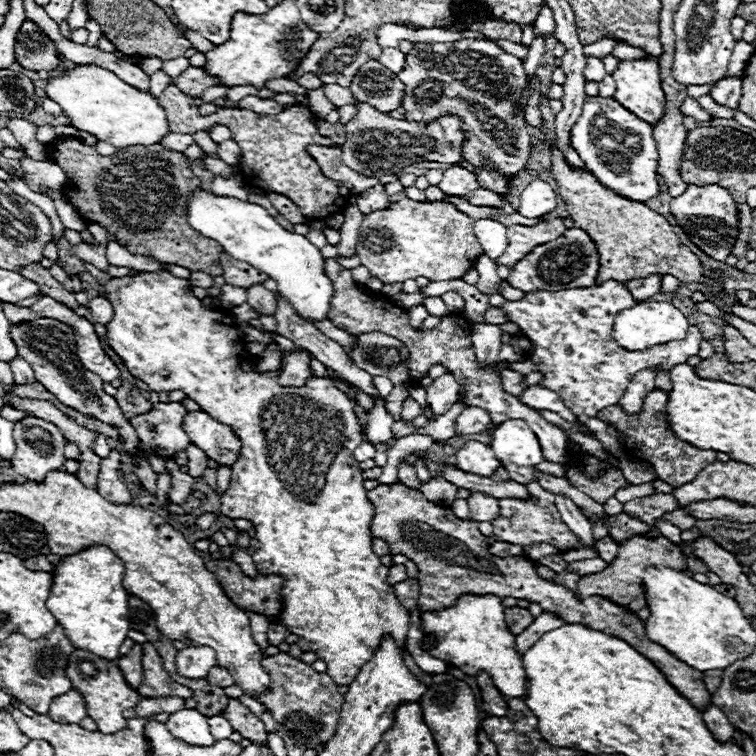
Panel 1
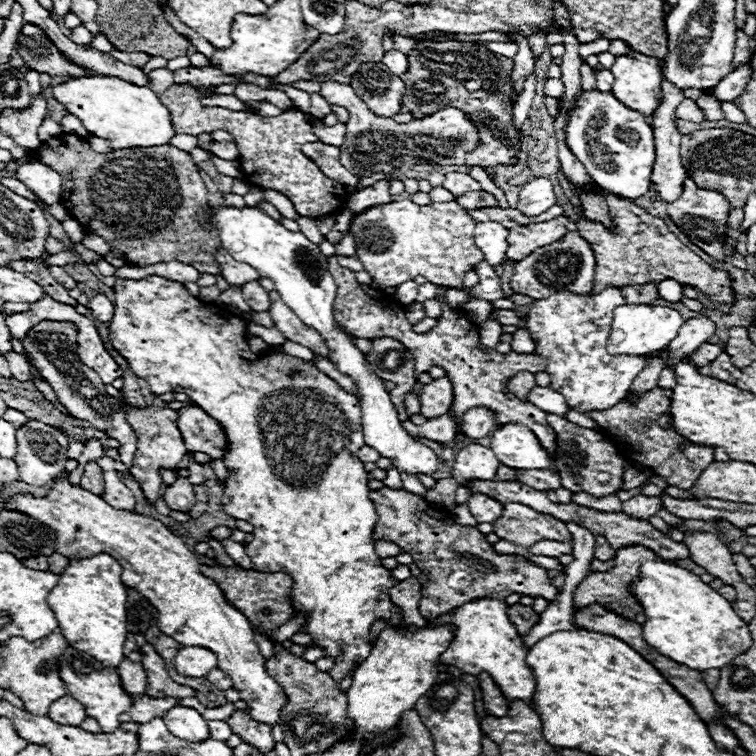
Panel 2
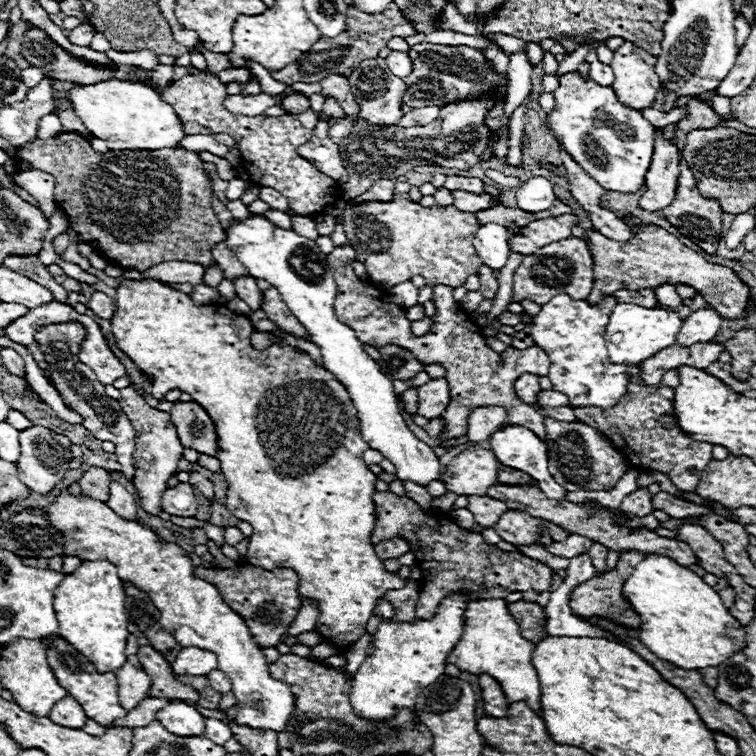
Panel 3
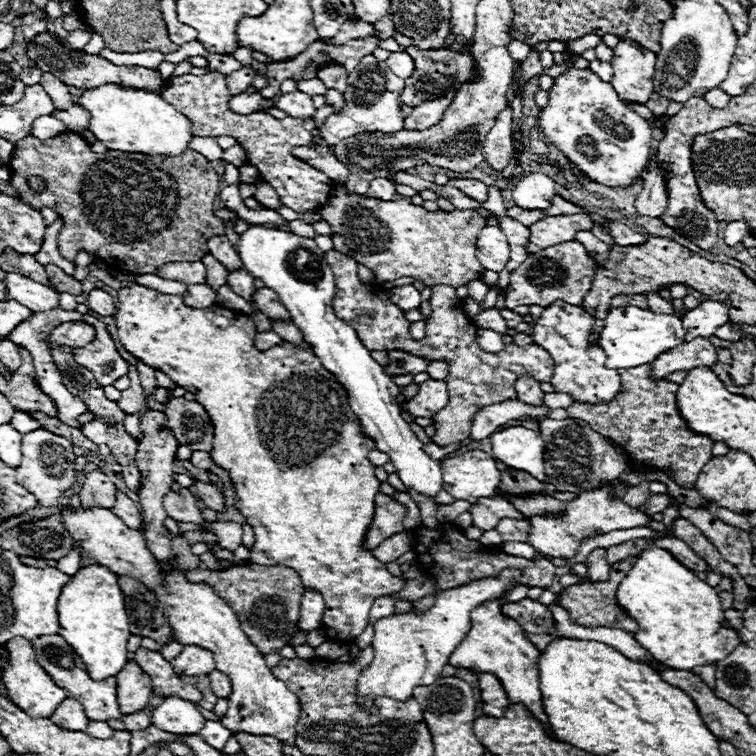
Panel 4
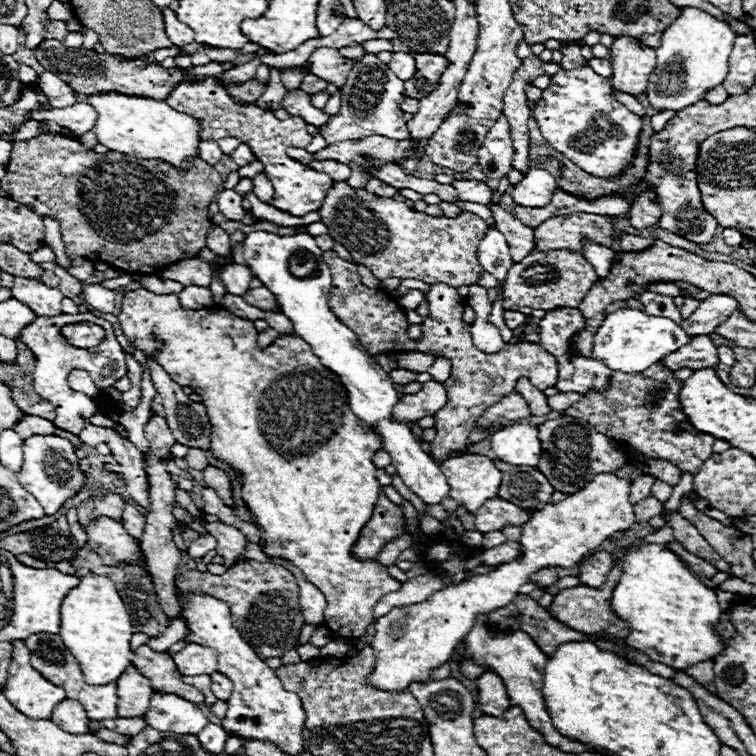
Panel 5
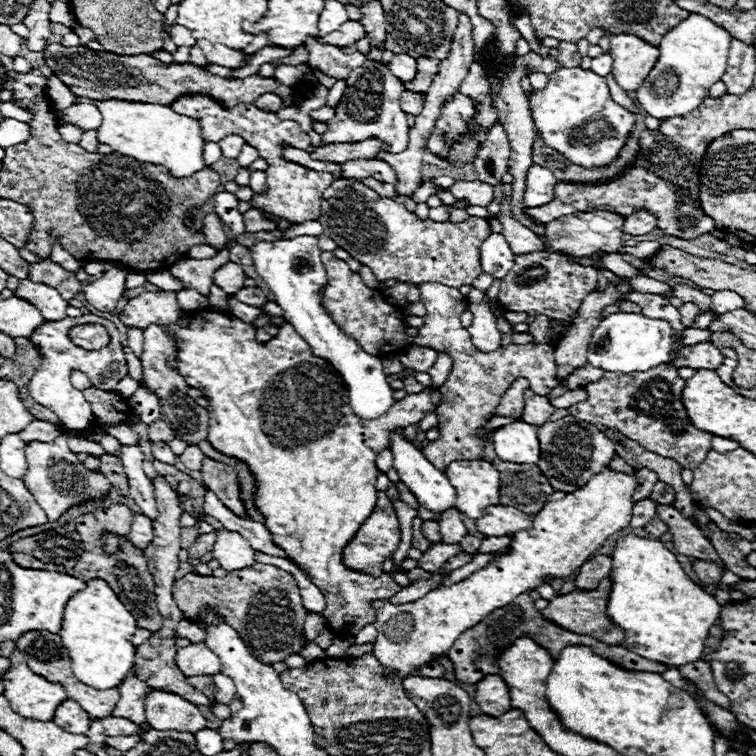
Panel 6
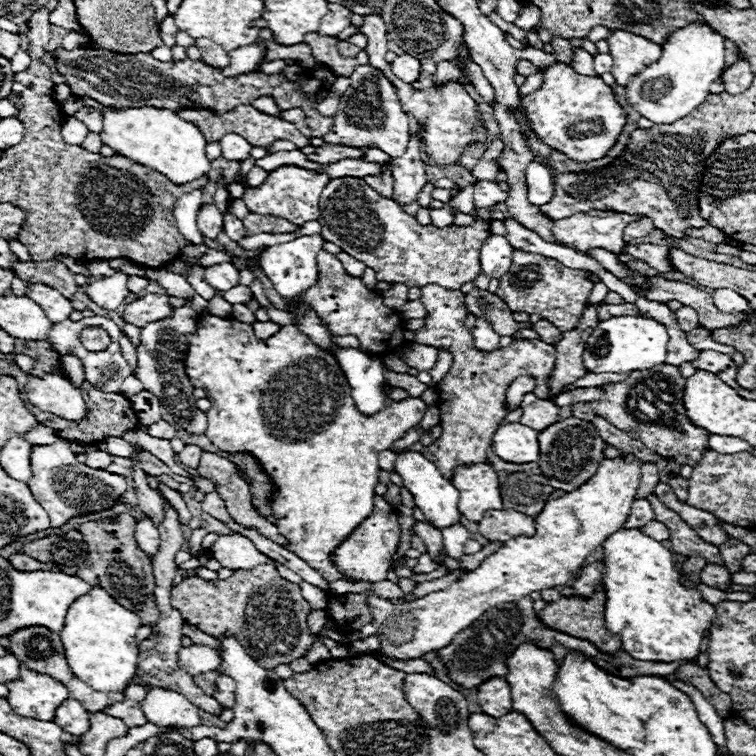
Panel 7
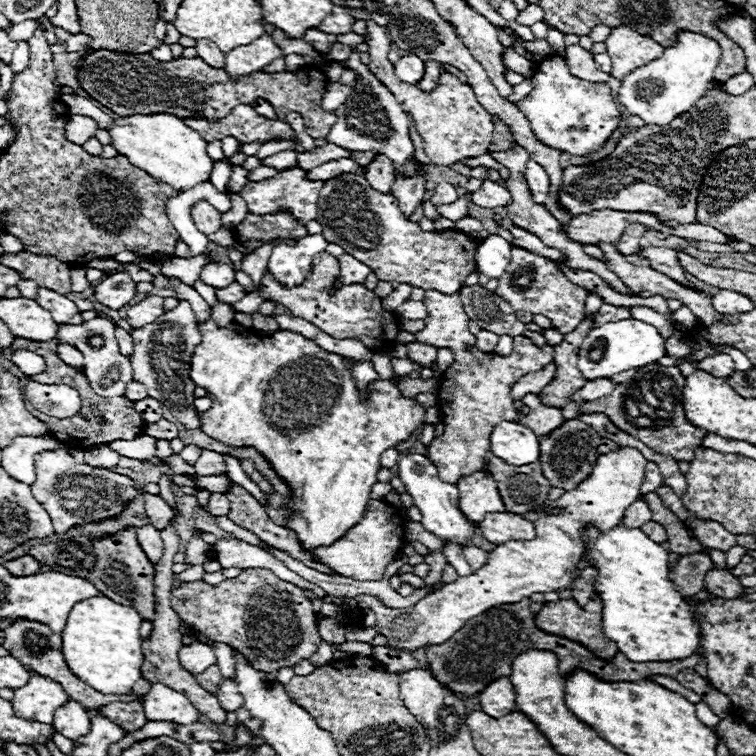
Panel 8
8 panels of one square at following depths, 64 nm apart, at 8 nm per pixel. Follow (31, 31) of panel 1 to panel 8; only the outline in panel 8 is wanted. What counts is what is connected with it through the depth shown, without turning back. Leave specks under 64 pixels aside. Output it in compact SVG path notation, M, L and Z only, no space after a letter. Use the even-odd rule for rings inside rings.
M94 50L80 60L78 82L90 98L98 100L118 116L128 116L130 112L170 112L178 118L198 114L208 120L218 120L228 116L238 104L252 104L256 98L264 98L274 106L278 120L284 120L288 112L300 112L306 132L312 138L326 138L336 120L334 112L324 112L320 108L326 76L310 66L296 72L252 72L248 76L230 76L222 68L216 70L208 66L202 58L158 62L150 54L134 56L112 50Z

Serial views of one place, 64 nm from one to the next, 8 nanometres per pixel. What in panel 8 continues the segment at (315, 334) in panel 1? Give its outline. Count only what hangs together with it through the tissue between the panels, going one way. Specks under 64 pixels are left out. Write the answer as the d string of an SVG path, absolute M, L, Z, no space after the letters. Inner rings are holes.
M238 282L230 284L230 288L218 288L218 290L216 290L216 298L218 298L220 302L226 302L226 304L234 304L234 302L242 300L244 296L246 296L246 290L244 290Z

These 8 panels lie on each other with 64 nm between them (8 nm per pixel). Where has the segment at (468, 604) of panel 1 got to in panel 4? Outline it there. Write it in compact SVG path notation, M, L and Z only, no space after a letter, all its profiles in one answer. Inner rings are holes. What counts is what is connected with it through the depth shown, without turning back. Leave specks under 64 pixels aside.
M484 602L470 612L470 632L460 642L460 646L452 652L452 658L448 660L448 664L456 666L456 668L468 668L474 672L490 672L490 674L498 676L510 704L516 704L516 702L526 704L526 708L538 720L542 720L546 732L550 732L550 736L554 736L548 726L548 716L542 706L538 656L540 656L538 648L524 636L520 624L516 624L514 620L510 620L502 614L502 604Z

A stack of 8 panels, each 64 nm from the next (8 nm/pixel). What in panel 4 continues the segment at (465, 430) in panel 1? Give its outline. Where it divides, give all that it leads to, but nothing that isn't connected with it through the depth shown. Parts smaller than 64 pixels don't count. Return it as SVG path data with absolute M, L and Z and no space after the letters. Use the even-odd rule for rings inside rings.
M506 400L500 404L492 404L482 408L478 414L474 414L472 418L472 426L470 426L470 438L472 440L484 440L488 438L492 432L496 432L500 426L504 426L510 420L516 420L522 414L530 414L531 417L546 416L551 419L563 420L569 418L564 408L552 409L547 406L535 407L518 400Z

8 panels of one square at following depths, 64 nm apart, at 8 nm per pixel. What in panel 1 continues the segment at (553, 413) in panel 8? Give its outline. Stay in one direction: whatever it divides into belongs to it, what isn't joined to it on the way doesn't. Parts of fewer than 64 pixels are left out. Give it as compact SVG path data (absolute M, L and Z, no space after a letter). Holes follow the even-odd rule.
M500 370L500 378L502 378L502 388L506 390L506 392L510 392L512 396L520 396L522 392L524 392L524 388L526 388L526 384L522 382L522 376L518 374L518 372L514 372L514 370Z

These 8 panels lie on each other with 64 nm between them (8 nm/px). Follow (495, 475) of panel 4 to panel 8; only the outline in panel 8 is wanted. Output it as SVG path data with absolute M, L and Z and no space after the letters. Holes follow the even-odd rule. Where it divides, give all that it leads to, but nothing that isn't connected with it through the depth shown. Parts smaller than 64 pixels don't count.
M482 468L470 476L462 476L456 482L456 486L460 490L458 506L470 522L478 524L484 520L484 516L488 512L504 512L506 510L500 494L498 494L496 480L490 476L490 472L486 472L486 468Z

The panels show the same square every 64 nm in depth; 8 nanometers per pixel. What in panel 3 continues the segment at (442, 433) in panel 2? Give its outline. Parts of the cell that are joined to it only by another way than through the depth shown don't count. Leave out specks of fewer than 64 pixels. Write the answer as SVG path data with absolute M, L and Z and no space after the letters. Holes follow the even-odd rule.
M432 418L426 426L422 426L424 432L430 436L430 438L438 438L442 432L444 432L444 420L442 418Z

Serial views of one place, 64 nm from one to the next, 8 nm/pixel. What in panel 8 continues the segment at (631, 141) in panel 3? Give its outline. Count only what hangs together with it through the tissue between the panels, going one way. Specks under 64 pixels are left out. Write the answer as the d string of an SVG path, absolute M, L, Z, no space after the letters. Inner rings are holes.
M550 56L550 60L536 64L534 80L534 90L516 102L516 106L526 114L534 136L538 136L542 144L572 156L588 156L600 150L618 128L622 114L608 84L588 82L572 76L568 64L560 56Z

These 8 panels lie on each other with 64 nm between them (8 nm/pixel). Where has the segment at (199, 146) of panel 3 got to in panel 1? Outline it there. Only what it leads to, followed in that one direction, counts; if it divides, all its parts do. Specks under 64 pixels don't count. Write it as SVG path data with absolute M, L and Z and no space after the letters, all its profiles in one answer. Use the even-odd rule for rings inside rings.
M168 132L164 136L164 140L160 140L160 144L164 144L166 148L178 150L178 152L184 152L192 142L194 142L194 138L190 134L182 134L182 132ZM226 140L226 142L218 144L218 156L228 164L238 164L240 162L240 148L234 140Z

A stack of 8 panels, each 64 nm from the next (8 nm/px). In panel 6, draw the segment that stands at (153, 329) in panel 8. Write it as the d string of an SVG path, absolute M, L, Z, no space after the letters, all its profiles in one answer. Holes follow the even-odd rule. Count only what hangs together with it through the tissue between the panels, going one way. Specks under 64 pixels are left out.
M150 326L144 330L144 354L142 354L142 368L144 368L144 382L148 384L148 388L152 388L156 392L156 396L160 398L160 406L164 408L168 422L172 424L172 428L176 430L176 436L180 440L184 440L190 446L196 446L200 442L204 442L208 438L208 410L198 406L188 394L186 390L190 388L182 376L168 364L168 360L174 358L176 352L176 340L166 336L162 326ZM180 430L188 430L188 432L180 432Z

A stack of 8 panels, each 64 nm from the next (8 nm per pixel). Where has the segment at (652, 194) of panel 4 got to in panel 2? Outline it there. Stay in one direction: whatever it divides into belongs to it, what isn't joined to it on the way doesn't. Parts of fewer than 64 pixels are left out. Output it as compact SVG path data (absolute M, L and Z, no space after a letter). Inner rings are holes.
M662 74L662 104L658 108L658 114L654 114L654 118L650 118L650 126L654 128L654 142L656 142L656 164L654 164L654 172L652 172L652 184L654 184L654 192L658 192L658 196L666 202L674 202L682 190L684 190L684 166L682 166L682 158L680 158L680 142L682 142L682 134L676 130L676 108L678 104L684 100L684 90L680 90L678 86L674 86L672 82L668 82Z

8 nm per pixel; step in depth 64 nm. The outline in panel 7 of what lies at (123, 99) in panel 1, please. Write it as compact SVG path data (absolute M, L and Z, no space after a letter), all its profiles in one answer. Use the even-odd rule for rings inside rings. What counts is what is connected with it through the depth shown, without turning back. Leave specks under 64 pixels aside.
M104 106L104 130L100 132L100 140L114 148L118 154L136 160L148 168L154 168L168 176L174 184L184 184L196 180L196 176L208 174L210 160L206 158L206 140L202 132L192 124L182 120L176 112L166 108L124 108L116 110Z

